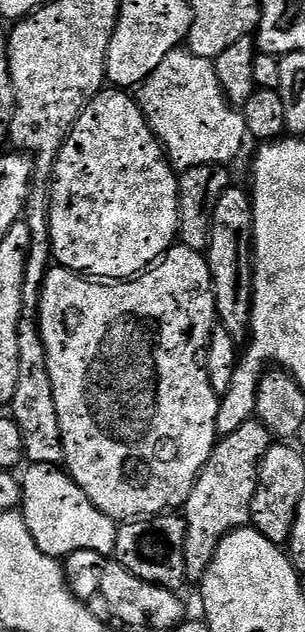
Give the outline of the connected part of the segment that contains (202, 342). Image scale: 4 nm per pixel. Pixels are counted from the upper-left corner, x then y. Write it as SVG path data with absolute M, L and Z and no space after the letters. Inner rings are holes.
M177 243L164 254L159 263L147 271L115 283L101 283L99 280L89 279L63 267L49 268L44 280L44 290L40 295L38 324L46 347L51 383L54 387L54 403L58 407L58 423L62 427L64 465L68 476L80 484L82 491L86 491L94 507L98 507L117 523L127 523L145 517L155 517L158 513L179 510L187 501L205 463L215 451L218 440L216 428L221 398L216 388L212 386L209 373L209 345L218 325L218 312L216 284L212 281L207 256L201 250Z

